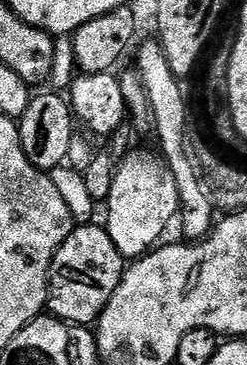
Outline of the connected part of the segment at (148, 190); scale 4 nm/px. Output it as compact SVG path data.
M133 151L114 171L109 198L105 202L105 228L125 259L146 256L159 242L165 227L179 212L179 192L173 173L158 155Z

